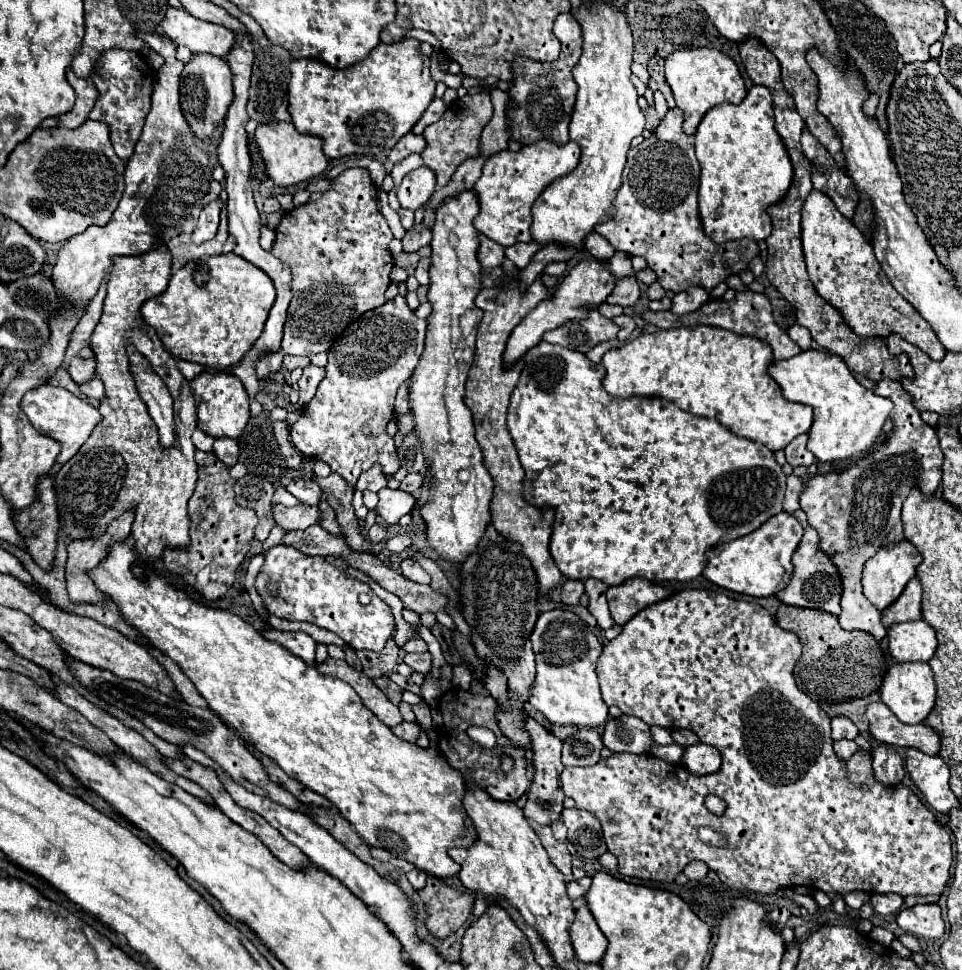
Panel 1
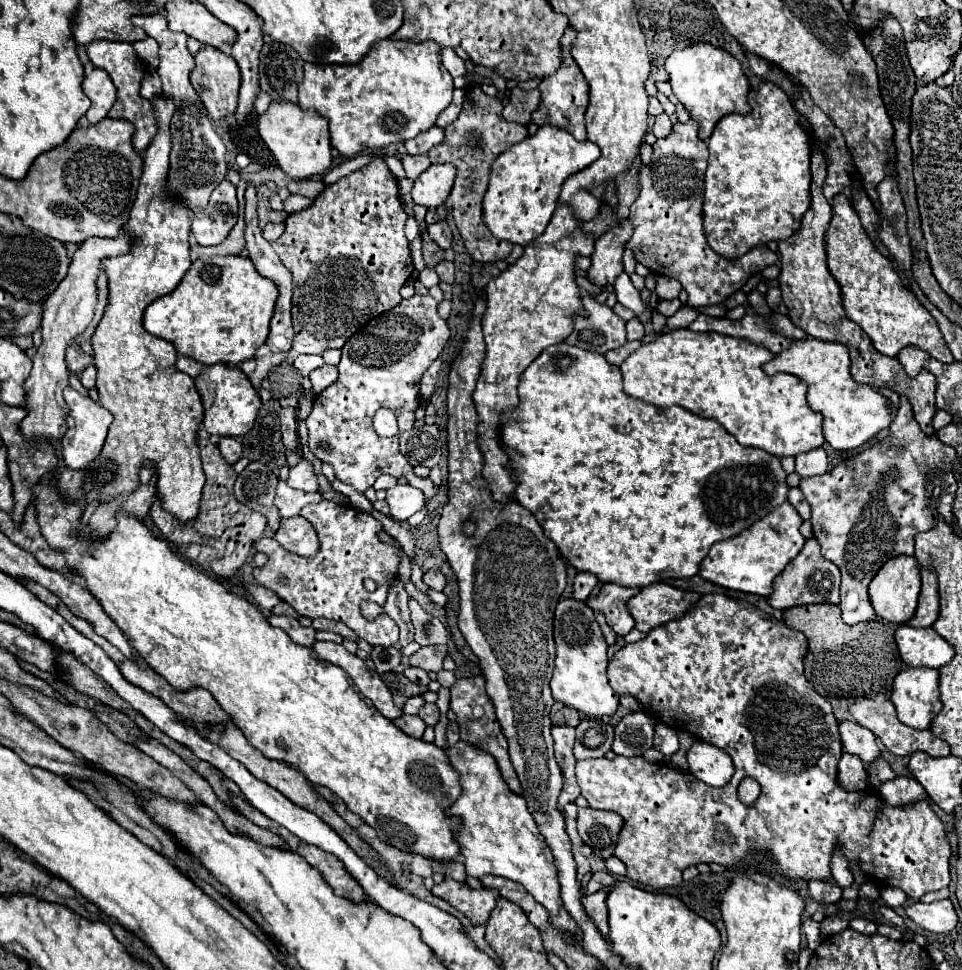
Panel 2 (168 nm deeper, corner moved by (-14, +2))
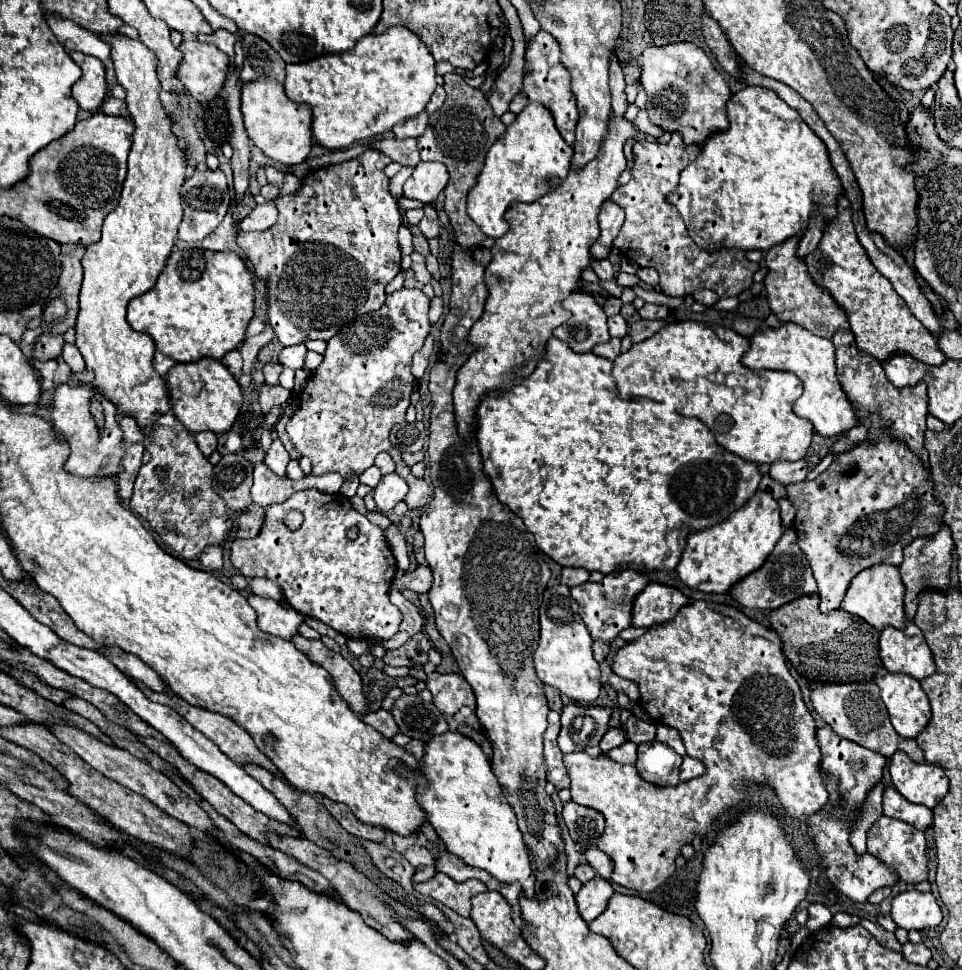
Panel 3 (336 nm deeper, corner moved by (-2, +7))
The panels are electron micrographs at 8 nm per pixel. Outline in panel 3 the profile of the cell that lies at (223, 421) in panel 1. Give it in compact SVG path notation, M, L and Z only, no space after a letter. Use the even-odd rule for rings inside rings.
M203 358L191 364L175 364L165 378L171 410L175 418L193 434L197 432L229 432L239 408L241 408L241 386L229 372L229 368L215 358Z

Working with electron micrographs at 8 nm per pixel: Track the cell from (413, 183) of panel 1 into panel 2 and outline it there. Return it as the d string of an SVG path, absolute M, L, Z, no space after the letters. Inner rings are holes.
M445 163L445 165L431 165L425 169L417 179L411 189L411 197L415 205L423 207L439 207L445 203L455 179L455 167Z

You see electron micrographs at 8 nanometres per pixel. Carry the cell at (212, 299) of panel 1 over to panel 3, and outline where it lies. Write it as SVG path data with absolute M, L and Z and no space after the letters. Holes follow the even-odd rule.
M183 250L171 252L163 272L157 278L157 284L133 298L127 308L127 322L133 330L145 332L153 338L155 348L173 358L175 362L195 362L201 358L217 358L221 360L227 352L235 350L245 340L245 330L249 320L253 318L253 294L255 284L245 268L243 260L233 252L211 252L211 250Z

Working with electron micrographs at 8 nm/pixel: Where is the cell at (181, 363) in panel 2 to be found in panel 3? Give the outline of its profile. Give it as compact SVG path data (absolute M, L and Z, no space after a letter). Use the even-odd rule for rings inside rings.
M155 352L153 368L155 368L155 372L157 372L161 378L165 378L165 376L167 376L167 372L169 372L173 366L175 366L175 360L171 360L169 356L163 356L161 352Z

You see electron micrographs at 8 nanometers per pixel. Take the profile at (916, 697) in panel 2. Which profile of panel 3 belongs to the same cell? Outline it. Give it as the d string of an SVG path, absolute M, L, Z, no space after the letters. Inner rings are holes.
M885 674L875 680L887 706L889 720L901 738L917 738L929 724L929 698L921 684L905 674Z

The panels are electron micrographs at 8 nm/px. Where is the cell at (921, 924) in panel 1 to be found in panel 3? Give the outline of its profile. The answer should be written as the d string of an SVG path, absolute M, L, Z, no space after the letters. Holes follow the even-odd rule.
M905 890L893 898L891 906L891 918L905 930L935 928L943 920L943 912L931 892Z

